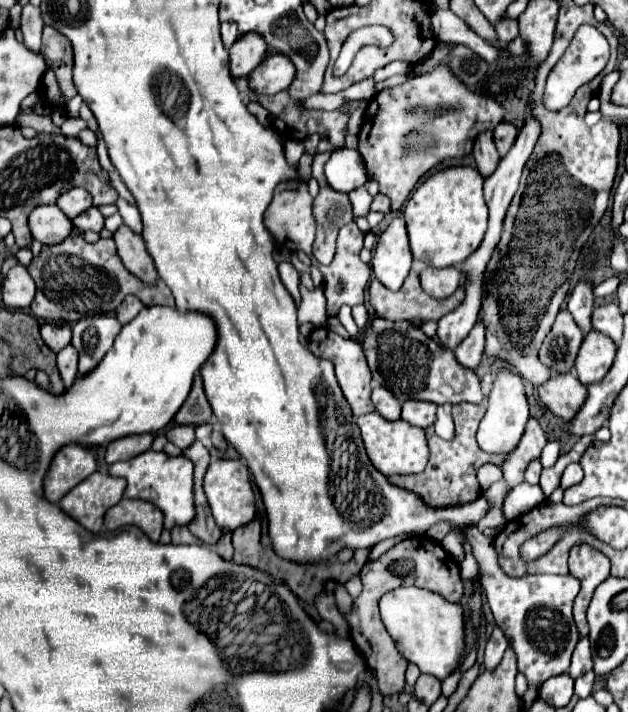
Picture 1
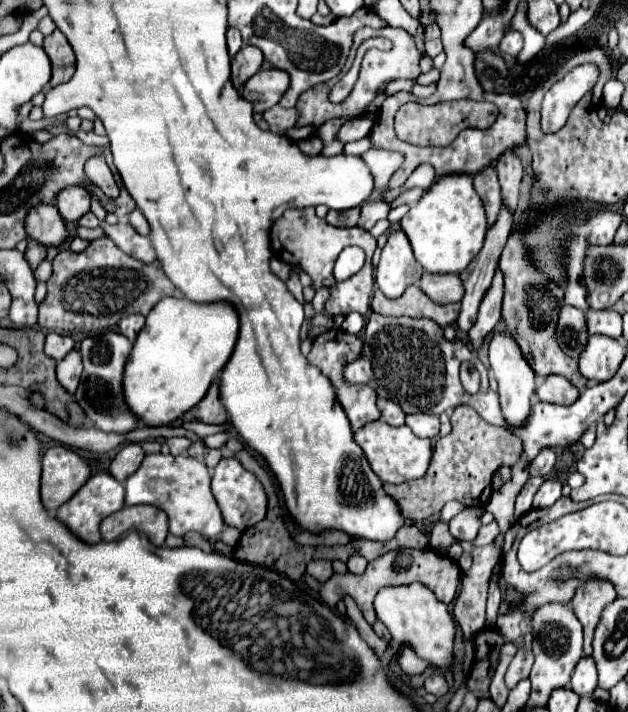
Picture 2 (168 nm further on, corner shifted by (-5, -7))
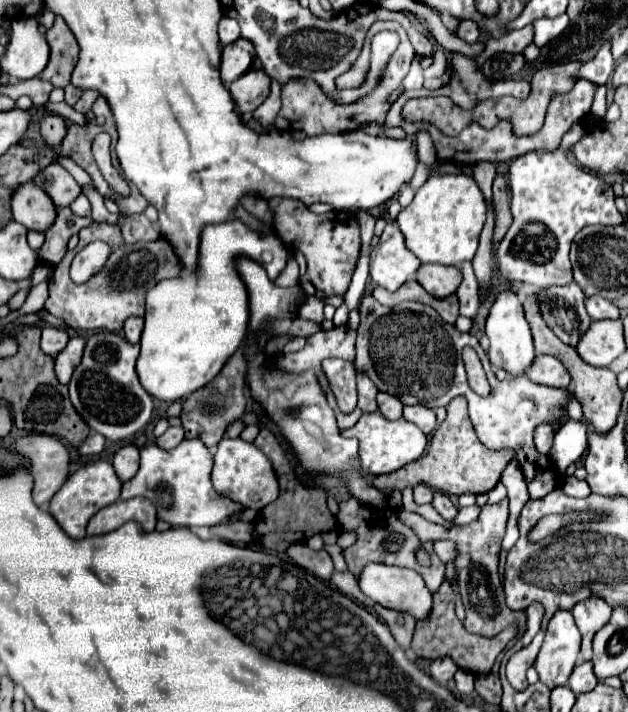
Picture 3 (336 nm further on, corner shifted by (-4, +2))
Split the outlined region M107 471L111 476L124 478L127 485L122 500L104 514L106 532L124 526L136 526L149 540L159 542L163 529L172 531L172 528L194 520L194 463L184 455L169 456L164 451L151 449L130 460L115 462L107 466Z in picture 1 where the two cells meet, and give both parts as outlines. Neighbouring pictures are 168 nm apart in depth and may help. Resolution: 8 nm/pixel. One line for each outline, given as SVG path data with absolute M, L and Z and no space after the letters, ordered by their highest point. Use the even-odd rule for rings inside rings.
M153 449L135 456L127 461L115 462L107 466L111 476L126 480L125 498L146 500L152 502L163 513L163 529L187 525L196 516L194 497L194 463L184 455L169 456L164 451Z
M123 497L118 504L108 508L104 514L106 532L121 529L124 526L136 526L152 542L159 542L163 530L164 516L152 502Z

